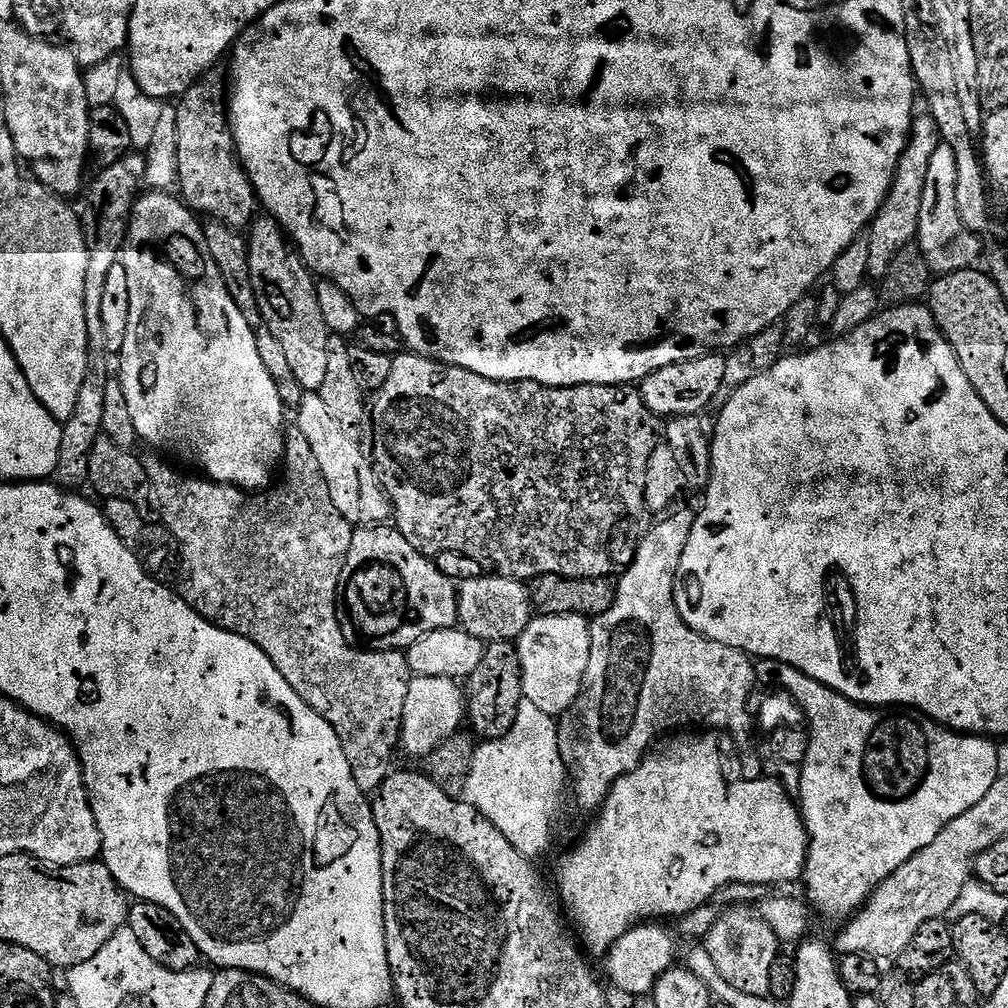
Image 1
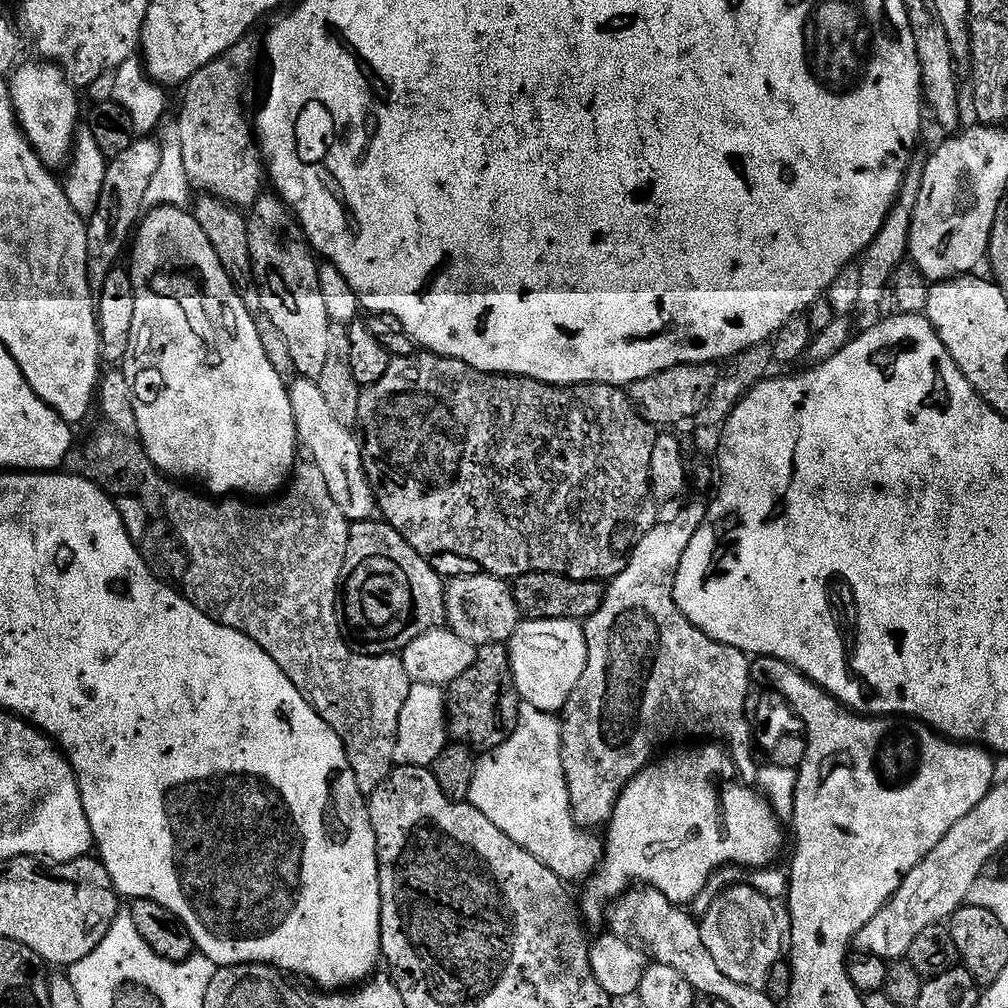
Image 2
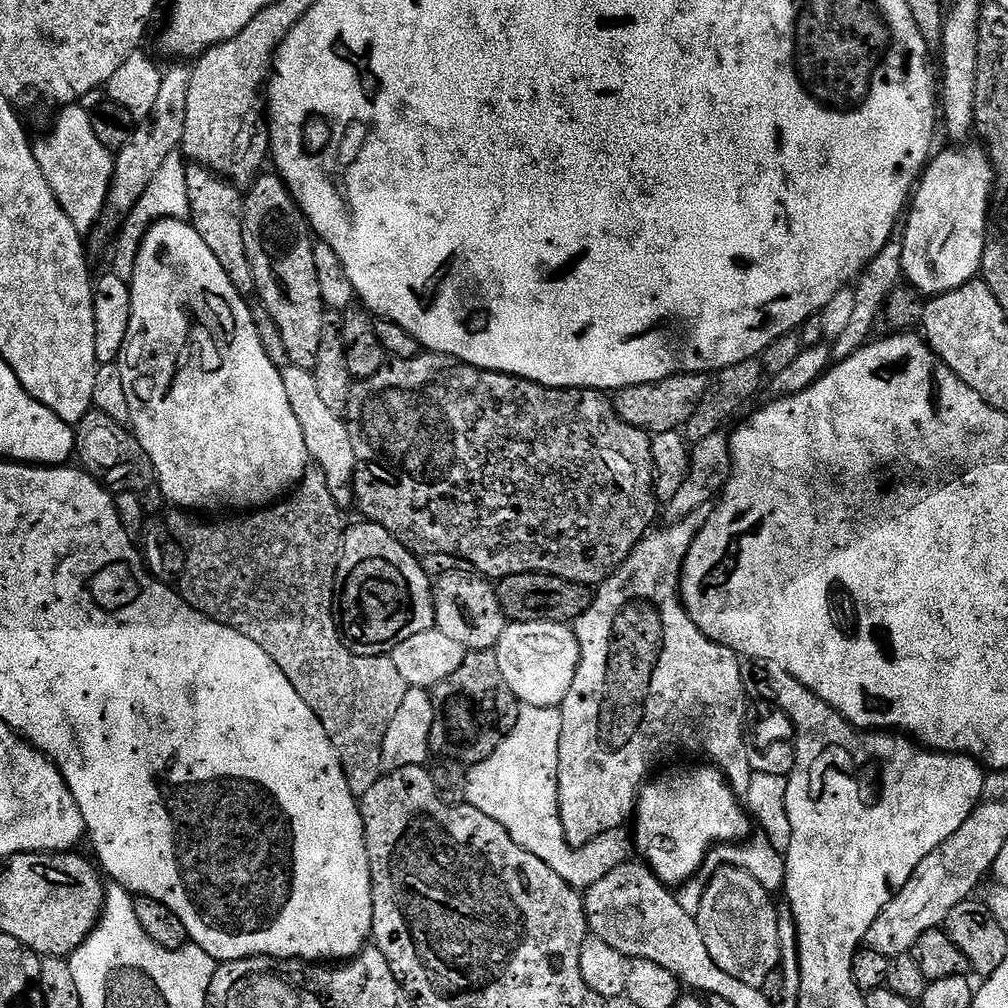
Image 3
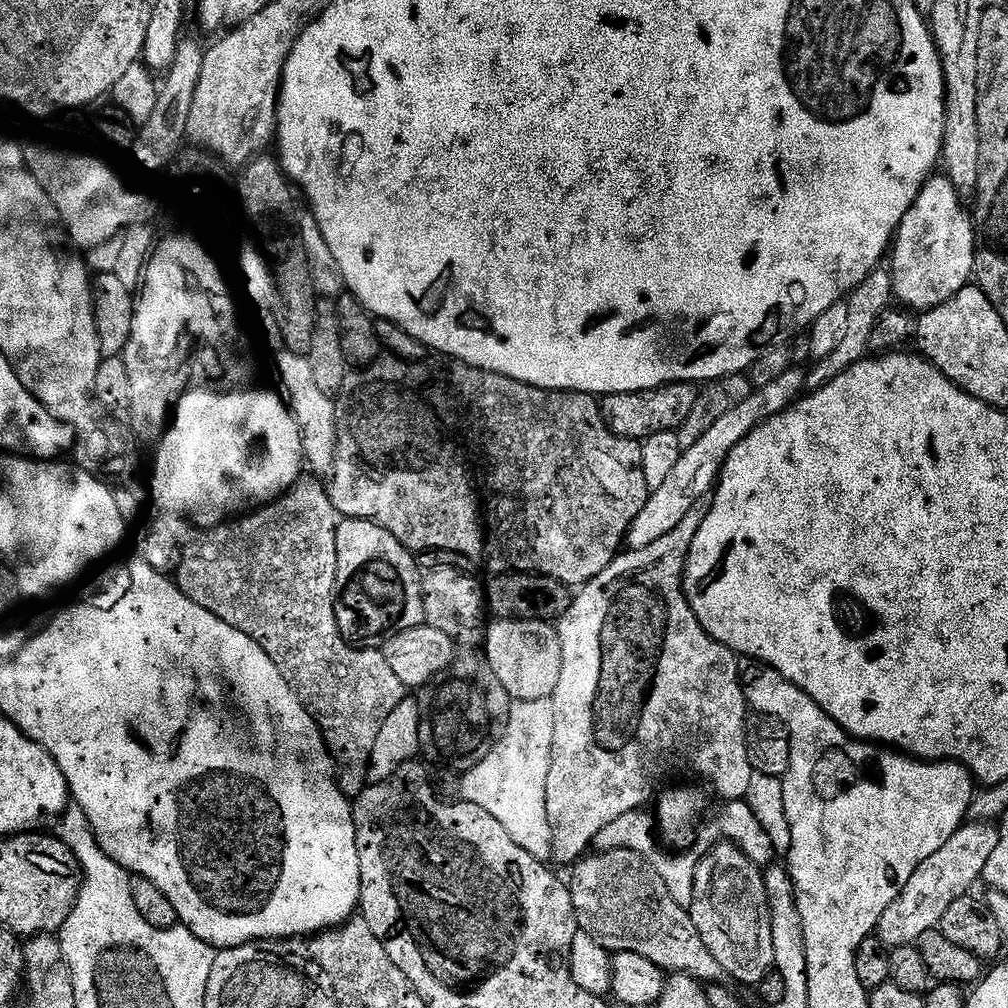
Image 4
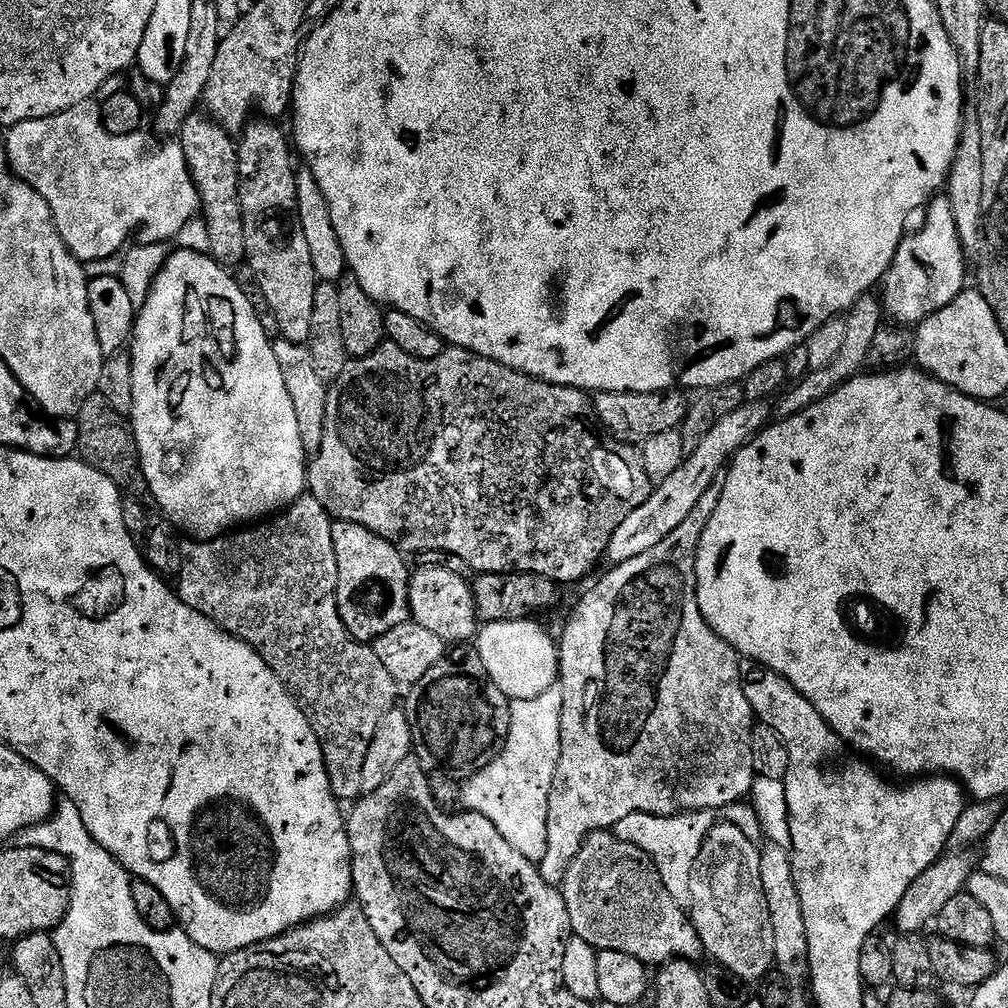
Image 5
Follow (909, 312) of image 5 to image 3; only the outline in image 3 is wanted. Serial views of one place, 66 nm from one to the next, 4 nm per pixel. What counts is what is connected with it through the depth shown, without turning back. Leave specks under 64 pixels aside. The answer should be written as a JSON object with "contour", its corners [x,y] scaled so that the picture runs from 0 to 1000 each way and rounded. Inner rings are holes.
{"contour":[[[932,151],[922,158],[921,166],[917,168],[903,195],[903,209],[895,231],[896,277],[918,296],[950,288],[950,284],[963,282],[973,273],[972,261],[980,231],[978,199],[986,186],[986,171],[979,162],[971,163],[956,151]]]}

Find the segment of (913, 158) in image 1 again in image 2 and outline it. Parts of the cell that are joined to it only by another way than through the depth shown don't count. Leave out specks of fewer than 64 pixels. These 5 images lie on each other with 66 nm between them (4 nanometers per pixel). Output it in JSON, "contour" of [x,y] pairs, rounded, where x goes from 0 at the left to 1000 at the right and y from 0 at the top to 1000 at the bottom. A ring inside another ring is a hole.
{"contour":[[[913,161],[906,162],[899,174],[897,183],[893,187],[893,193],[885,201],[883,212],[871,228],[867,240],[857,249],[857,253],[852,255],[851,265],[853,268],[854,286],[851,288],[851,303],[861,310],[868,311],[875,300],[875,292],[879,292],[879,284],[891,268],[891,264],[902,257],[901,245],[903,244],[903,224],[907,220],[907,204],[911,204],[911,192],[919,186],[917,179],[917,167]]]}

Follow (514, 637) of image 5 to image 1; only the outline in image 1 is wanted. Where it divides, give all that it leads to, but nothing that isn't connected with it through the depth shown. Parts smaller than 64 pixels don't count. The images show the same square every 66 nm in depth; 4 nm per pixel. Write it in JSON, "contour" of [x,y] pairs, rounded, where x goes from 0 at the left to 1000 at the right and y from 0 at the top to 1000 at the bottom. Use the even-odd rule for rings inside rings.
{"contour":[[[533,610],[526,616],[514,636],[520,694],[544,710],[559,710],[579,684],[581,661],[585,661],[586,632],[587,621],[582,611]]]}

